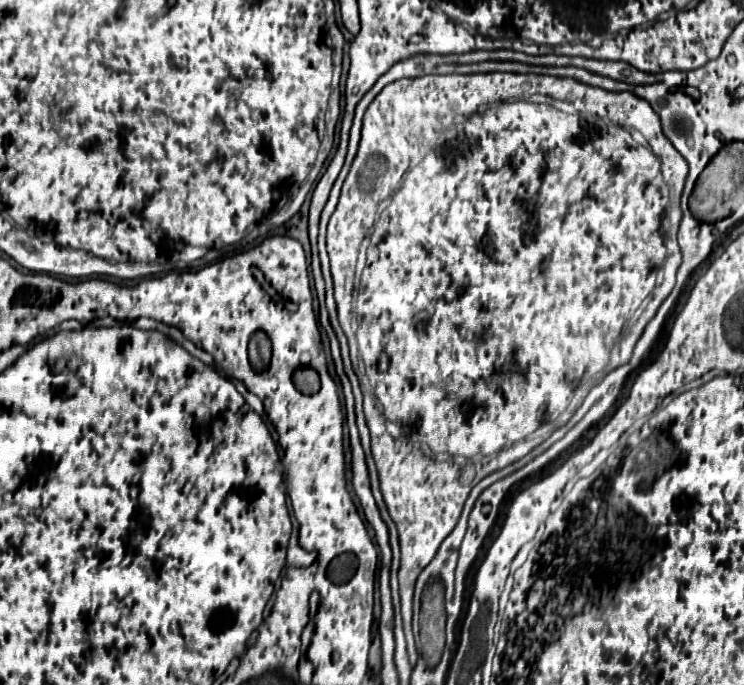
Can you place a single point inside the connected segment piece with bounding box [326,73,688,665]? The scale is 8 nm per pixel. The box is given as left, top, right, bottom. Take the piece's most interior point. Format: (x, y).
(495, 276)

